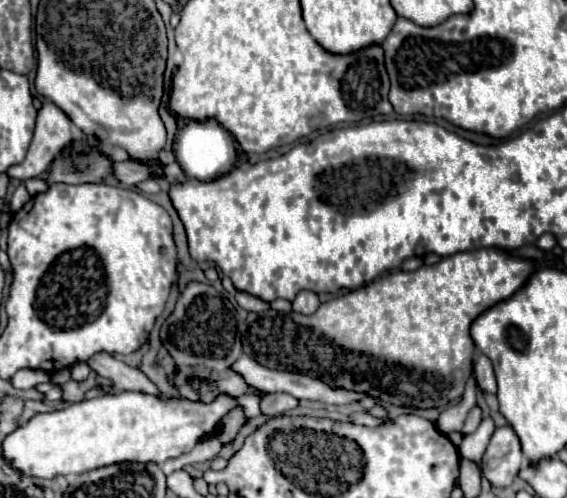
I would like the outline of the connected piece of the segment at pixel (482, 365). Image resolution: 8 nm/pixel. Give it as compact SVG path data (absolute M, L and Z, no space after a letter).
M480 355L474 361L474 377L476 377L476 383L482 391L496 393L496 377L494 377L494 371L492 371L492 363L486 355Z

